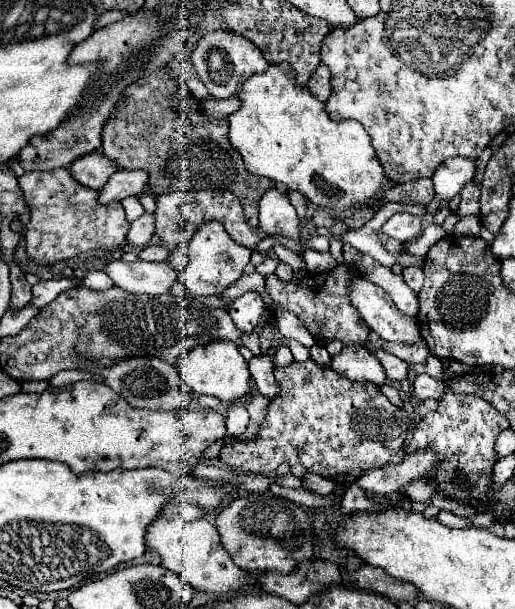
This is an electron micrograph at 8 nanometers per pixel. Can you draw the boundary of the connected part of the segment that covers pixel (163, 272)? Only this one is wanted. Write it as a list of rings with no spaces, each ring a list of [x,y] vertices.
[[[106,260],[102,272],[106,272],[116,288],[130,294],[166,294],[174,282],[178,282],[178,272],[168,262],[126,262]]]

